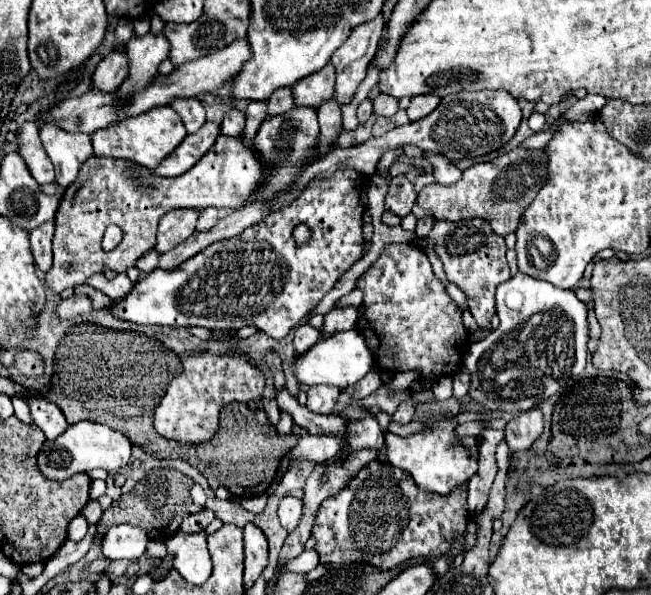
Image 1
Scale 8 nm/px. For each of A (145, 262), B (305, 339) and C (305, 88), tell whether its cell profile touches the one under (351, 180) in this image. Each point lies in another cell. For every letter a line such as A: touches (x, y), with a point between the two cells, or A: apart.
A: touches (150, 271)
B: touches (297, 324)
C: apart

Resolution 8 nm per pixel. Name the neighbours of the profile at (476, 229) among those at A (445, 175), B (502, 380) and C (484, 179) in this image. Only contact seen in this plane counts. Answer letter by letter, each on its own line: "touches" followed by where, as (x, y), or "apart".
A: apart
B: touches (495, 292)
C: touches (471, 218)

